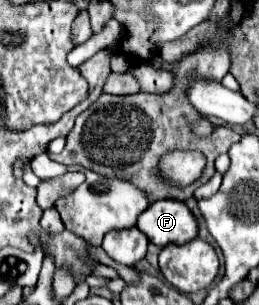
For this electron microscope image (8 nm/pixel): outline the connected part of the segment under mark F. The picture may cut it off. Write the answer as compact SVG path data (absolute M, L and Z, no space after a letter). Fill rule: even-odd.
M172 199L152 203L144 213L140 213L136 227L158 247L166 247L170 243L184 245L198 235L196 219L186 203Z

